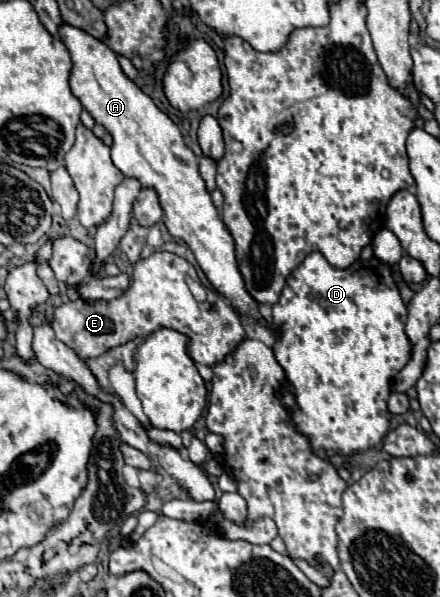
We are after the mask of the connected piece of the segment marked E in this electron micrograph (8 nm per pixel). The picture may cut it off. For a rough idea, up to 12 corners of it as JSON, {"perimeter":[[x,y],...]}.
{"perimeter":[[168,251],[134,263],[116,299],[74,299],[52,329],[80,359],[160,327],[212,367],[244,339],[236,311]]}

